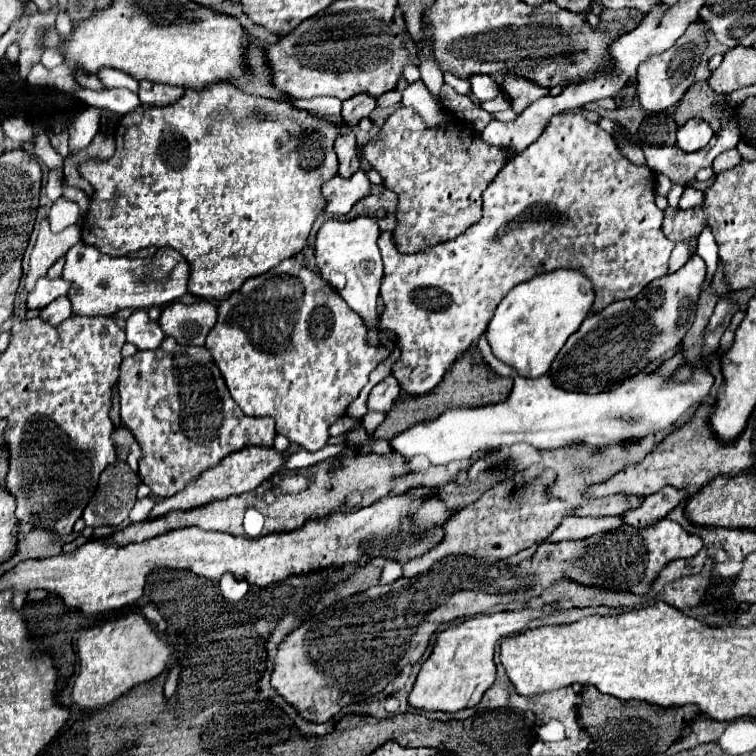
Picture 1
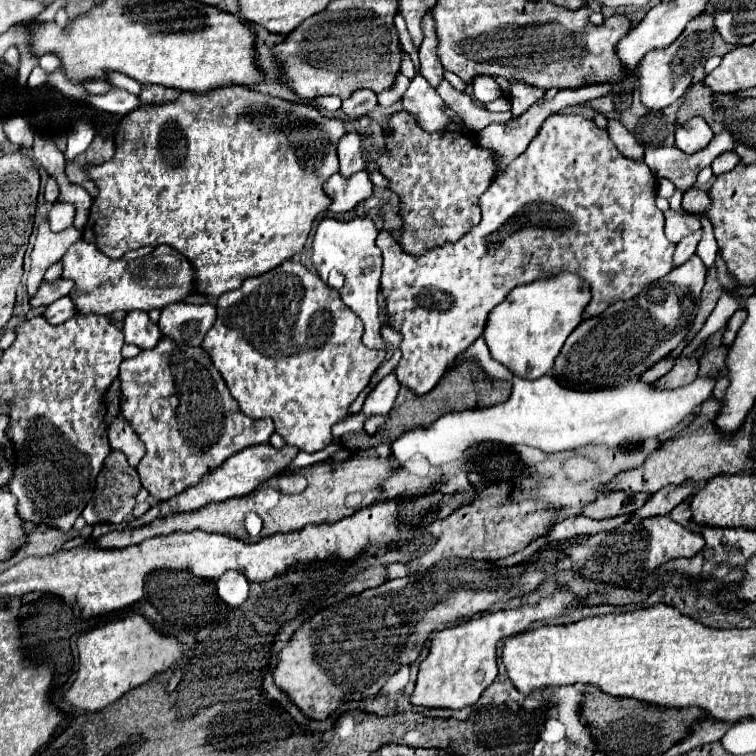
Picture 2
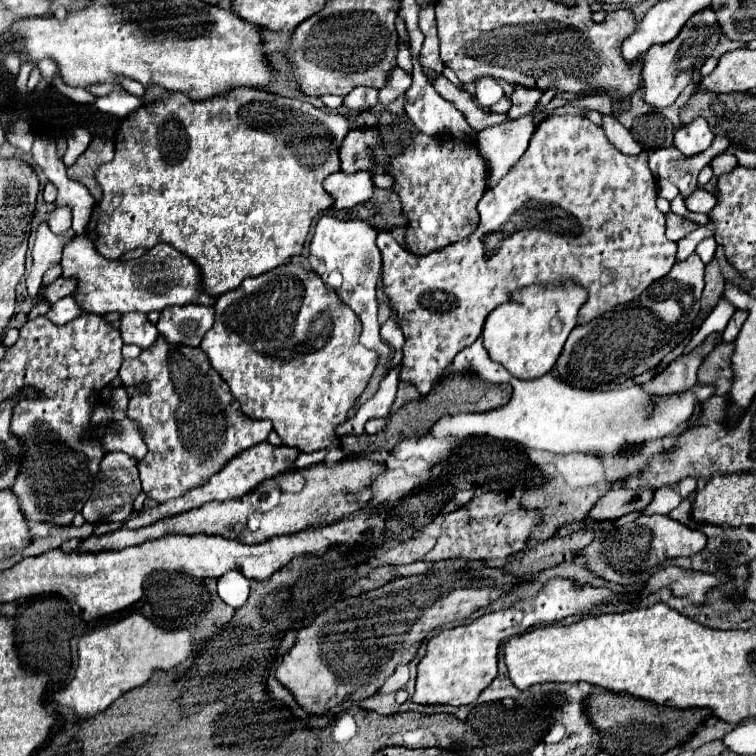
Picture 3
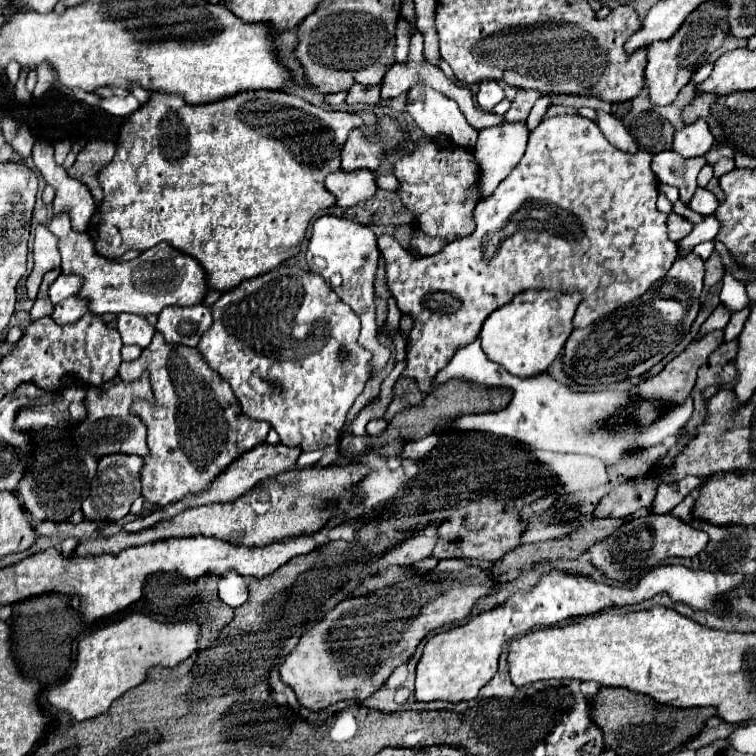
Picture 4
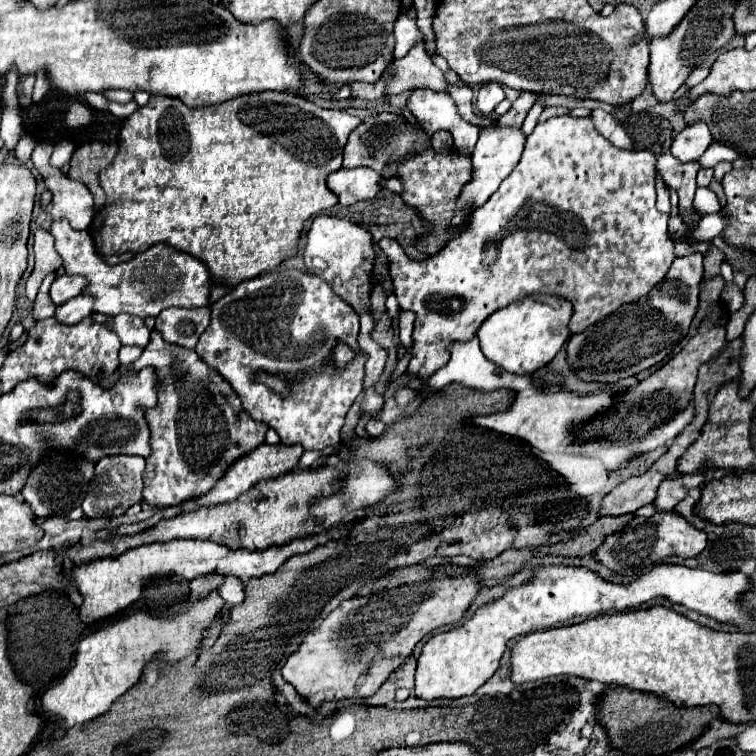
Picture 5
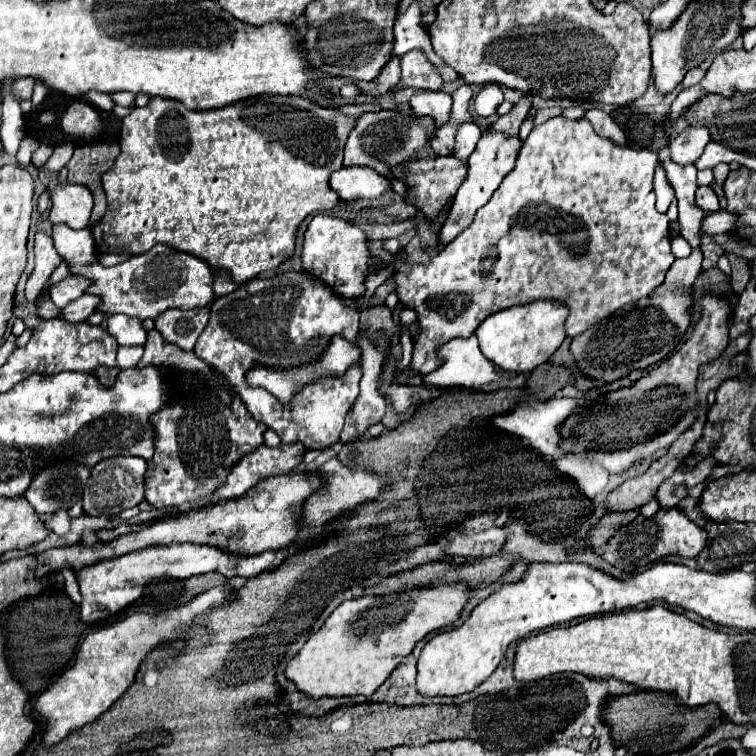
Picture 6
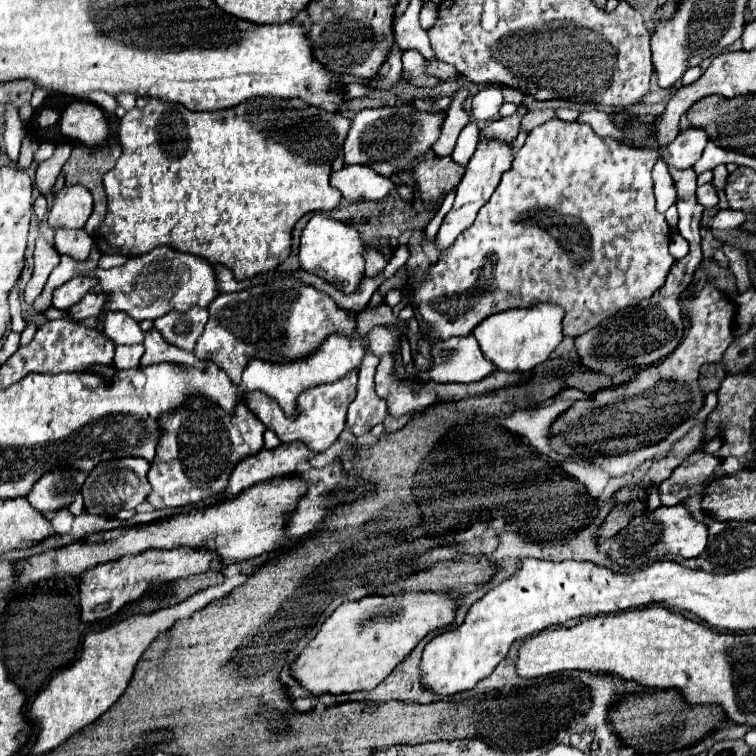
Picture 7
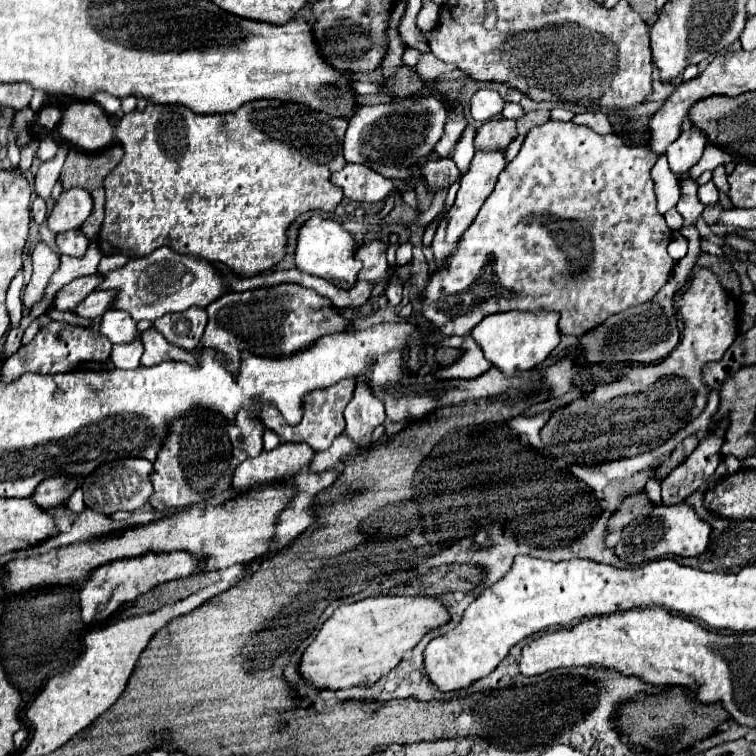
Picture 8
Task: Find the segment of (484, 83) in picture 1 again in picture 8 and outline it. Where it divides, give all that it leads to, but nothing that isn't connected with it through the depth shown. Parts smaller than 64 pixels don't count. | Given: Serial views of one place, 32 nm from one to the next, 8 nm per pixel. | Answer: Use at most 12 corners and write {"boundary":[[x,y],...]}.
{"boundary":[[478,90],[470,114],[486,122],[498,116],[504,100],[496,90]]}

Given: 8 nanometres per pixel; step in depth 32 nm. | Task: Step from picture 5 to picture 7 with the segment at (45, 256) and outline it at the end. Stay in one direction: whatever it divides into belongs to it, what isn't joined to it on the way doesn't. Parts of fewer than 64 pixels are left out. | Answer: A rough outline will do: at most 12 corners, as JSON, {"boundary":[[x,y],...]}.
{"boundary":[[38,236],[34,272],[26,284],[24,300],[40,296],[60,256],[46,238]]}

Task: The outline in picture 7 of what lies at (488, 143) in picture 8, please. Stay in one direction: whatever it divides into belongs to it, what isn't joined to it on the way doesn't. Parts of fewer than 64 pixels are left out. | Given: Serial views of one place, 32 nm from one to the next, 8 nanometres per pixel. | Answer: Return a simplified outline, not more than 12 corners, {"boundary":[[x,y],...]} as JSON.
{"boundary":[[524,104],[512,116],[490,122],[482,138],[510,142],[520,132],[520,120],[528,112]]}

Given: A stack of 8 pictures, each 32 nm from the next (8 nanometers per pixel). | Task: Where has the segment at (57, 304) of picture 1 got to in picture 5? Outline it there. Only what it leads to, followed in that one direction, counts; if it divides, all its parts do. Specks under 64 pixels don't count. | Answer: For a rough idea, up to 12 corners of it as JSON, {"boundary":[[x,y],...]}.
{"boundary":[[76,296],[56,306],[54,318],[76,324],[92,314],[92,296]]}

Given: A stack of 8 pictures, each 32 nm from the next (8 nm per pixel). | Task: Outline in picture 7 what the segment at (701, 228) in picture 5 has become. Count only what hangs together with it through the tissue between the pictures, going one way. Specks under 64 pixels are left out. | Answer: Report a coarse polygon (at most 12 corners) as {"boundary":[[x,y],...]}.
{"boundary":[[720,210],[706,228],[740,228],[746,222],[744,212]]}

